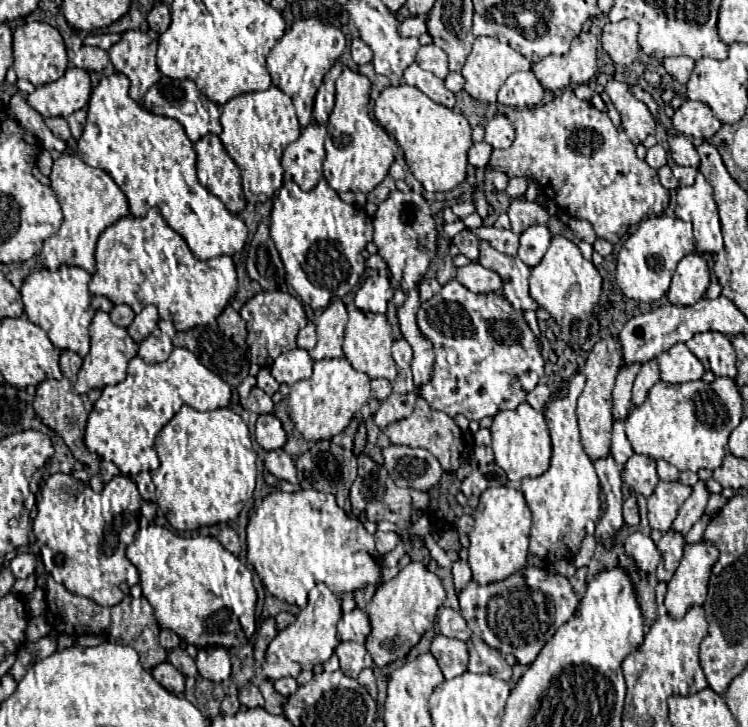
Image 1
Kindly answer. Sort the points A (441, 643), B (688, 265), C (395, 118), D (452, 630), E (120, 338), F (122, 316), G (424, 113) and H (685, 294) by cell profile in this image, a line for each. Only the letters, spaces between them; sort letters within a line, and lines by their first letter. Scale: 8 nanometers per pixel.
A
B H
C G
D
E
F

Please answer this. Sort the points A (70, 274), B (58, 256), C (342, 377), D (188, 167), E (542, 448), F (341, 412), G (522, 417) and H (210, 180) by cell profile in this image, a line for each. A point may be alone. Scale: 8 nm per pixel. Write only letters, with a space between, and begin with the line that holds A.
A
B
C F
D
E G
H

